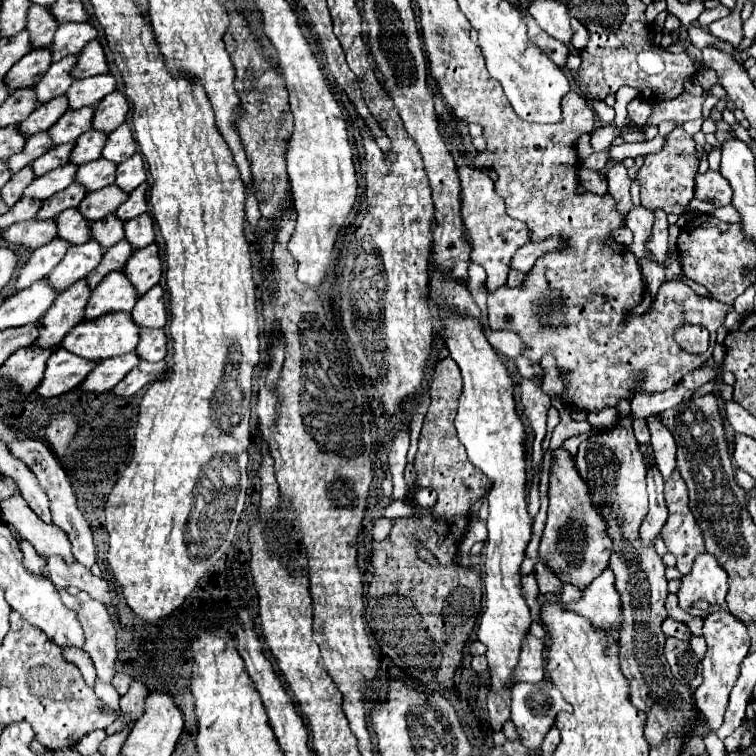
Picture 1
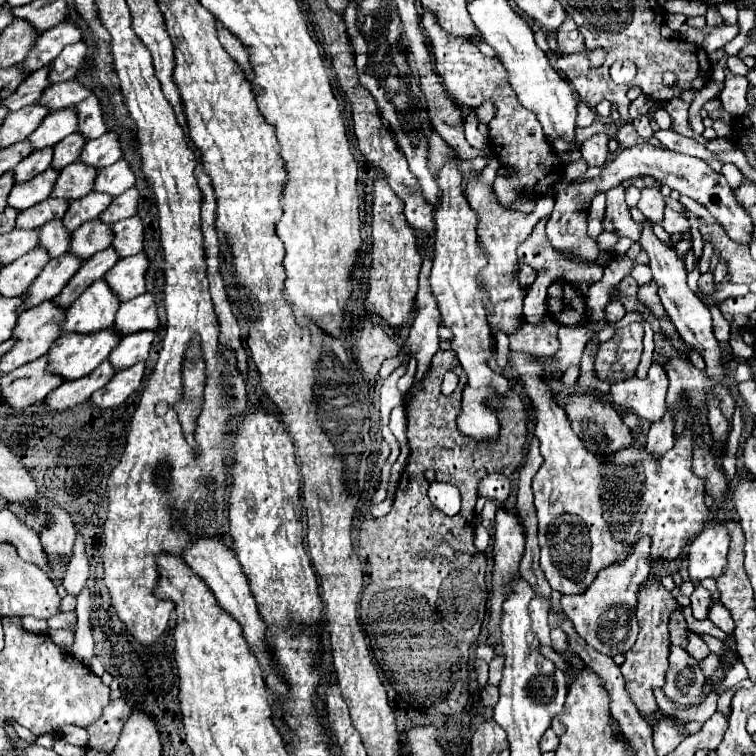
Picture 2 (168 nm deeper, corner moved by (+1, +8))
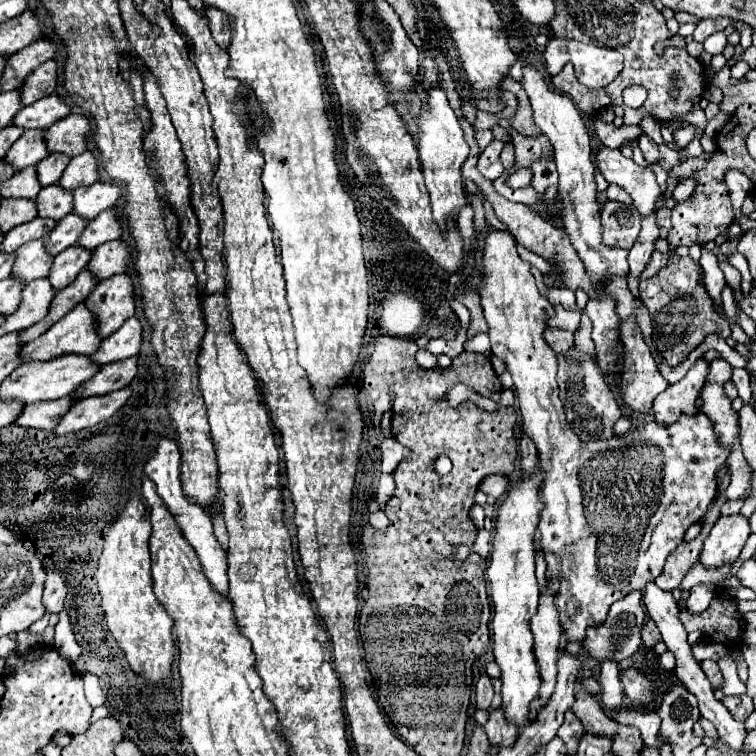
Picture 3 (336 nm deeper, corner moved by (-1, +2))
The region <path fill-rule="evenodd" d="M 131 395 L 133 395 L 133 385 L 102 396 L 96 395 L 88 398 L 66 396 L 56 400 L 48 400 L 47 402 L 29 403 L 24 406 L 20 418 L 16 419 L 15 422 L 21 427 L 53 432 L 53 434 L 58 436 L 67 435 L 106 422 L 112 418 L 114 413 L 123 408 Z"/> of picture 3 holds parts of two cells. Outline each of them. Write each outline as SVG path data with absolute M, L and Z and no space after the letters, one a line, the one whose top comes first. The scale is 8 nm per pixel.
M133 385L126 386L112 394L79 398L79 401L57 423L53 434L62 436L95 427L106 422L123 408L133 395Z
M66 396L47 402L29 403L24 406L20 418L16 419L15 422L21 427L54 432L57 423L60 423L62 417L78 401L79 398Z

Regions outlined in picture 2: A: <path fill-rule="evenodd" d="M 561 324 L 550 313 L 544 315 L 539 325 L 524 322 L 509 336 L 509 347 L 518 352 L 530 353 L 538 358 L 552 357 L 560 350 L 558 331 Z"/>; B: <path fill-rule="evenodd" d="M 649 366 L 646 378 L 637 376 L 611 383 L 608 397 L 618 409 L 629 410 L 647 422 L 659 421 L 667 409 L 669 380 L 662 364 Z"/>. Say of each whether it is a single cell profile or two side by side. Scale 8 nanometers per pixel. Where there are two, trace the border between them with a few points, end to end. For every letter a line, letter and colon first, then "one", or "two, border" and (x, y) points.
A: one
B: one

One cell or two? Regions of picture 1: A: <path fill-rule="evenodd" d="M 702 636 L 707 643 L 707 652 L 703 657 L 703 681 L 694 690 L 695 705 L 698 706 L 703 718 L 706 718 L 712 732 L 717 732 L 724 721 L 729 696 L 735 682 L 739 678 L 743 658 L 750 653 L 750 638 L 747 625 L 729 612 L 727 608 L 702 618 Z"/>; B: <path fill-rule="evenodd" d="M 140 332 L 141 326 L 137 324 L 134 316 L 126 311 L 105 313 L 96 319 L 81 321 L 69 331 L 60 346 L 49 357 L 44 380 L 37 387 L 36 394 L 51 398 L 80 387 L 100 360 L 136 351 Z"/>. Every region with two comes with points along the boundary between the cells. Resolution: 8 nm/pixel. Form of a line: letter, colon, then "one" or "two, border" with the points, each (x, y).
A: one
B: two, border (60, 346), (70, 352), (97, 362)

